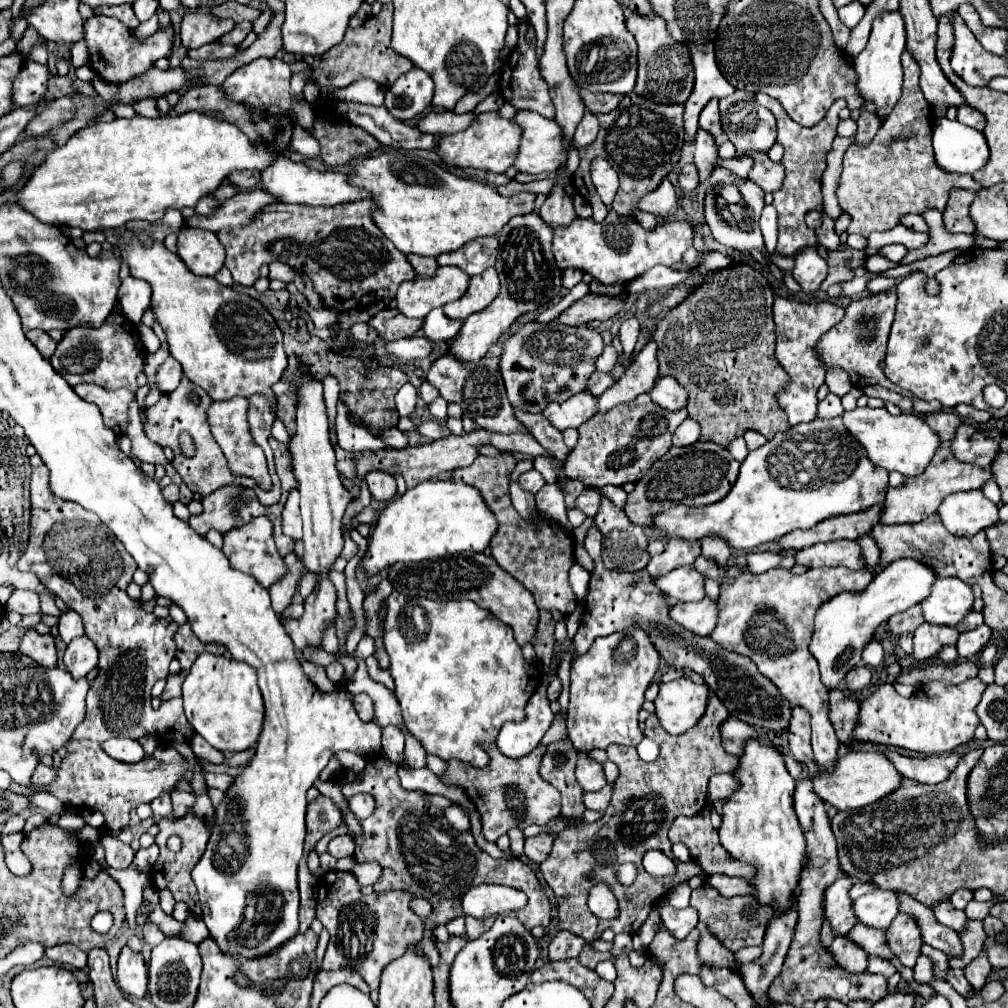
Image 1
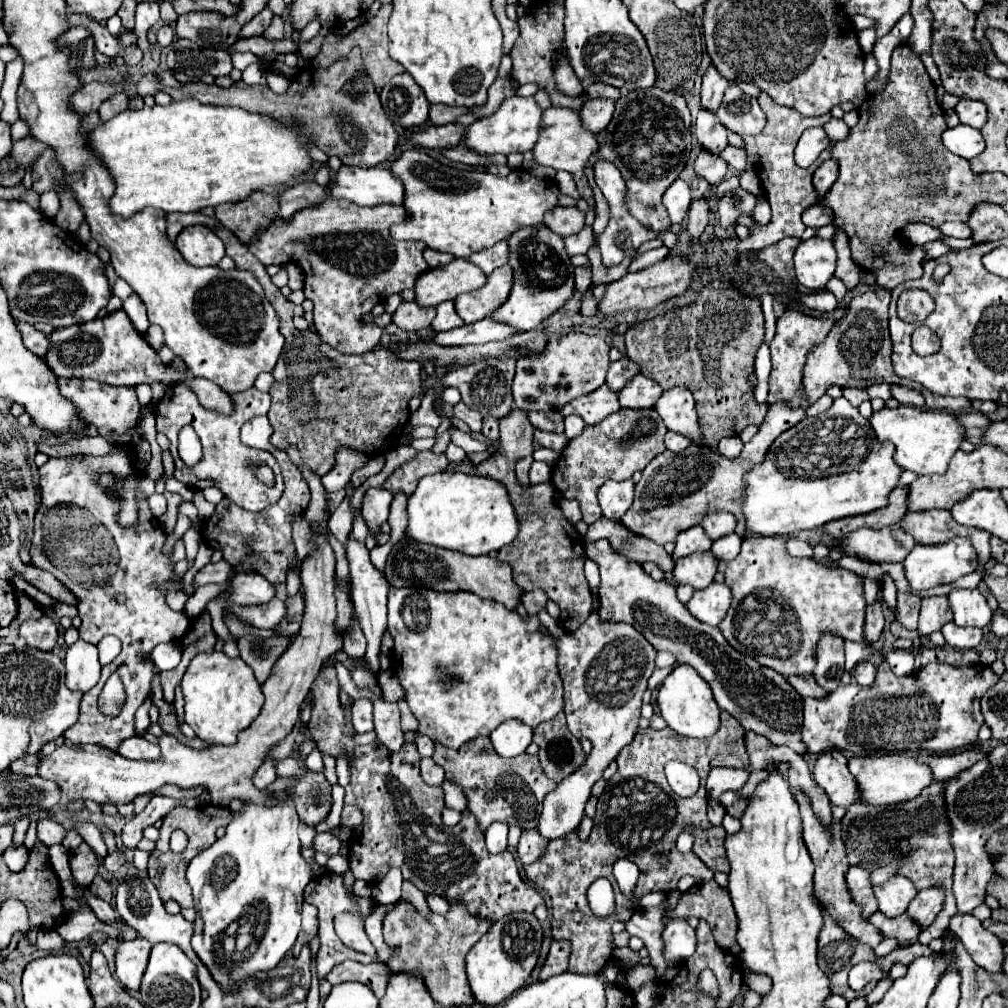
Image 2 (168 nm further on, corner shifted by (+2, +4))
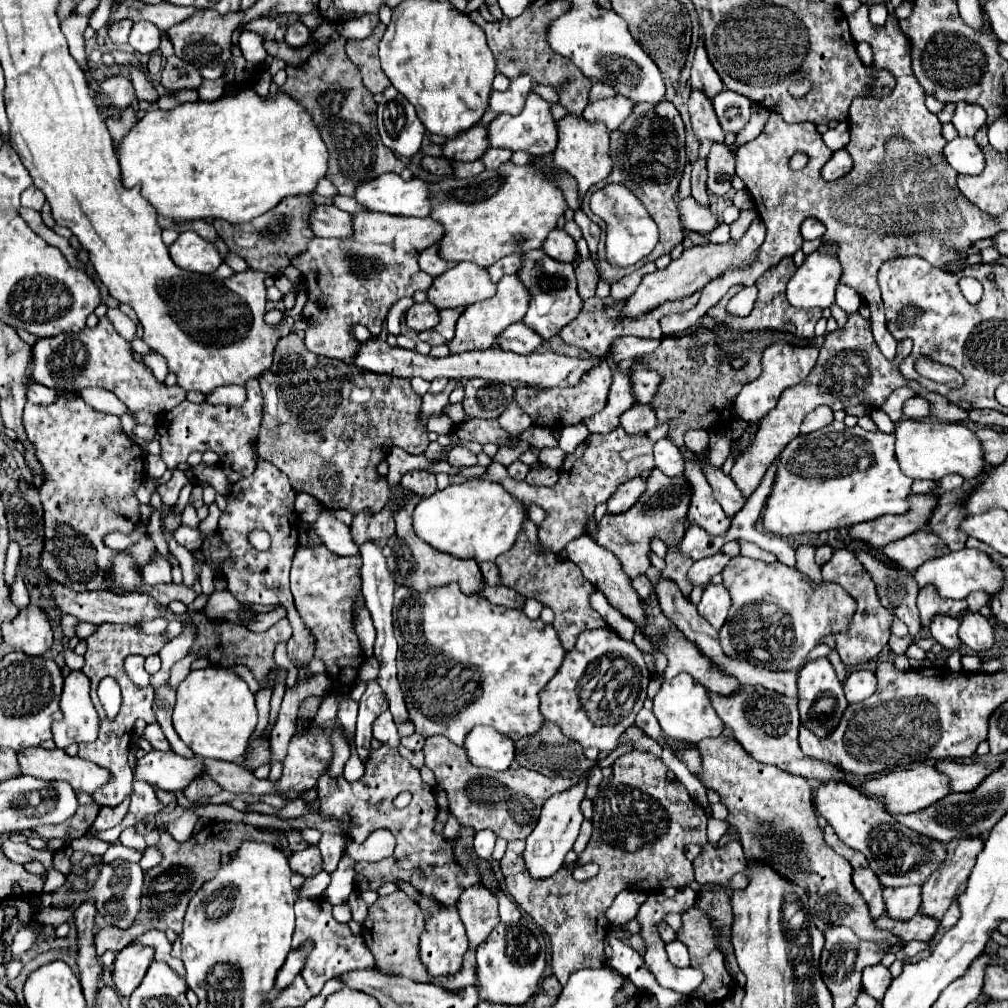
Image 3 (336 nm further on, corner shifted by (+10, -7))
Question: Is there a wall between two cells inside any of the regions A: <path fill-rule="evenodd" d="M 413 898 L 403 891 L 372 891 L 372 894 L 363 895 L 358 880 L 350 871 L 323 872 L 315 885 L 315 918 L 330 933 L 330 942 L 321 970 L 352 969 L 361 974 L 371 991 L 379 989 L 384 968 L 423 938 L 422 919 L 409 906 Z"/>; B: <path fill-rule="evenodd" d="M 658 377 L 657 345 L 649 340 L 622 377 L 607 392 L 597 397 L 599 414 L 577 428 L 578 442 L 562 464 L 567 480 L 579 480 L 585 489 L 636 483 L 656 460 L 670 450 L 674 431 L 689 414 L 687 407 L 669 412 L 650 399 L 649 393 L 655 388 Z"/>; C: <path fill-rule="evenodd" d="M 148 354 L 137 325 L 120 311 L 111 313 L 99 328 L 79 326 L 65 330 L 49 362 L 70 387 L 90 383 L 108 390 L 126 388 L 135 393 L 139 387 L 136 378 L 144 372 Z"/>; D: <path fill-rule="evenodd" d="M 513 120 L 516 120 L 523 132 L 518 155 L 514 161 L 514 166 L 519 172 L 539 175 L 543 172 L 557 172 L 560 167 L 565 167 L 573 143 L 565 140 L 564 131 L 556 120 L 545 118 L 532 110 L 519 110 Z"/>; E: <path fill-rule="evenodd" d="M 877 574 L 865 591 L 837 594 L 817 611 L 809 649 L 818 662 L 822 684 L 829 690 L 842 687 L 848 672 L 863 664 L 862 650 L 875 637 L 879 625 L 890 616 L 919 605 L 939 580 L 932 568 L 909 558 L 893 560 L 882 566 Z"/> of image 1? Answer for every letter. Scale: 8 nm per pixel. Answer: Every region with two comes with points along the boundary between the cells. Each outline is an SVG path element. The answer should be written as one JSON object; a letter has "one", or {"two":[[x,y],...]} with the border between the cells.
{"A":"one","B":{"two":[[648,393],[643,393],[636,399],[619,403],[599,413]]},"C":"one","D":"one","E":"one"}

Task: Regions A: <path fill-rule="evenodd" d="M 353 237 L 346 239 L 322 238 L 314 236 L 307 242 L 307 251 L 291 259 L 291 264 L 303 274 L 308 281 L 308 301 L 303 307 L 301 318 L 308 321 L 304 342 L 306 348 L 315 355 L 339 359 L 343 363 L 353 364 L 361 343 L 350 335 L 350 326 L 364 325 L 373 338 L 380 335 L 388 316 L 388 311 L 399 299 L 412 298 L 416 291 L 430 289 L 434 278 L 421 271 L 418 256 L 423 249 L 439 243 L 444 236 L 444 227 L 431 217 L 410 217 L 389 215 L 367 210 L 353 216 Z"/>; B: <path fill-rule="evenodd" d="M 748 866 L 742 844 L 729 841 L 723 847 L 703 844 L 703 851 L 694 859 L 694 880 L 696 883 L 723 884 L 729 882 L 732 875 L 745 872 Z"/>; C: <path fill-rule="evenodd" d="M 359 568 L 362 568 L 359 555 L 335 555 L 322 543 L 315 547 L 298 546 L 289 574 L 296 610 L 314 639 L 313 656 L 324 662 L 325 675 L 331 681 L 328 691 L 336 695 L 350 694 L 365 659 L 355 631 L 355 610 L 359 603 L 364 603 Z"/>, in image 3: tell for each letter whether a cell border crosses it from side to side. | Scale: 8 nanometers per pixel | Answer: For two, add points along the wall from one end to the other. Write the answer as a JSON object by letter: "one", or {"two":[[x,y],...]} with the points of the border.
{"A":"one","B":"one","C":"one"}

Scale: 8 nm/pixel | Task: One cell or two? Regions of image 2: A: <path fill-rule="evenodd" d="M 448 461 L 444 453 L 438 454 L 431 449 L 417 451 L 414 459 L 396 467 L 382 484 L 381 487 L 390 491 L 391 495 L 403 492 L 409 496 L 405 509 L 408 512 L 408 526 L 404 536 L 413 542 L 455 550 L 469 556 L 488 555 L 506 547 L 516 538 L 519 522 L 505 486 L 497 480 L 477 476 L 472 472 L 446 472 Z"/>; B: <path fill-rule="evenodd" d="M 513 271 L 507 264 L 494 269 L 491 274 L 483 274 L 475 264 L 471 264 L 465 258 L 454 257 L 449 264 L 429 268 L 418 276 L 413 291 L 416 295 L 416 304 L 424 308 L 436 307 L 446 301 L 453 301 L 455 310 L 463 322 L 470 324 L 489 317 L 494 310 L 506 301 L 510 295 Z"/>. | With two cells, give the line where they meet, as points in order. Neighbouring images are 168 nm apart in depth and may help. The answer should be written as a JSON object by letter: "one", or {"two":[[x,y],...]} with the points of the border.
{"A":{"two":[[445,471],[426,474],[408,495]]},"B":{"two":[[487,275],[482,285],[472,291],[462,292],[452,300]]}}

